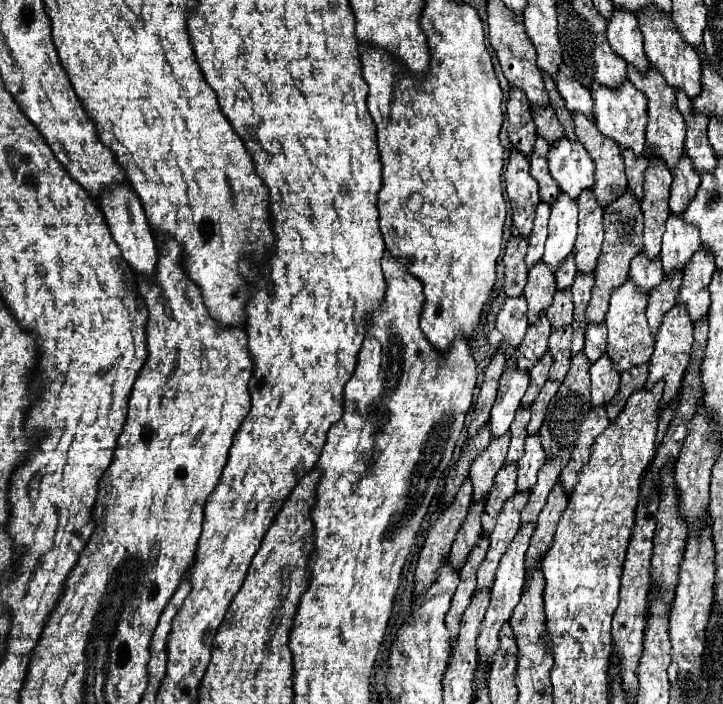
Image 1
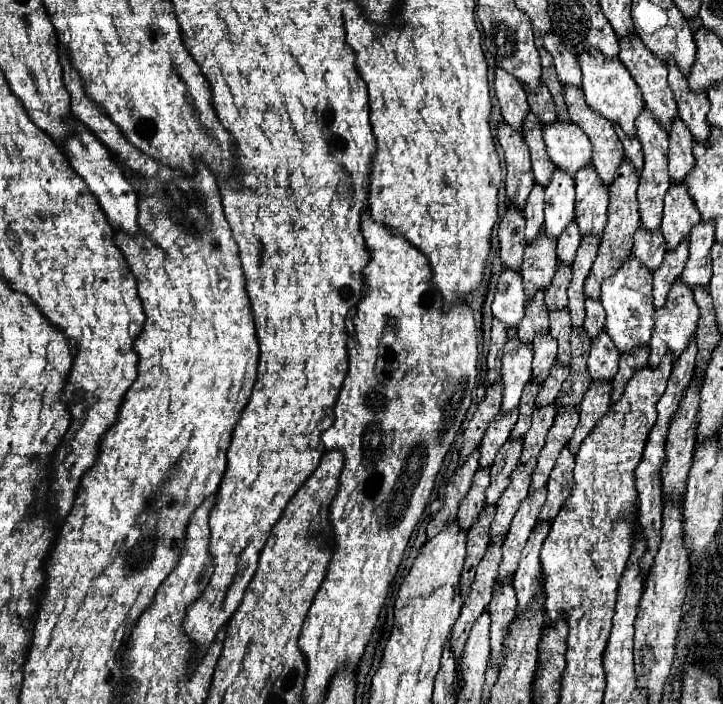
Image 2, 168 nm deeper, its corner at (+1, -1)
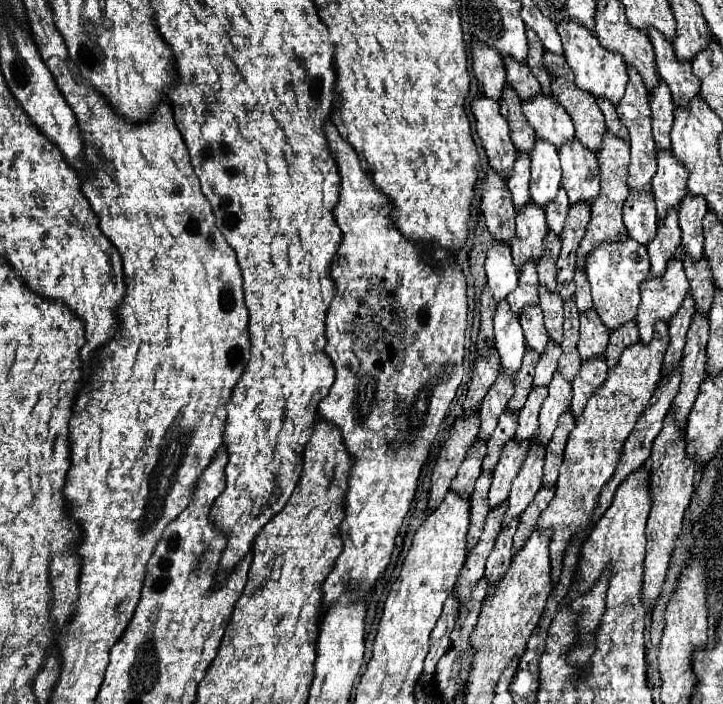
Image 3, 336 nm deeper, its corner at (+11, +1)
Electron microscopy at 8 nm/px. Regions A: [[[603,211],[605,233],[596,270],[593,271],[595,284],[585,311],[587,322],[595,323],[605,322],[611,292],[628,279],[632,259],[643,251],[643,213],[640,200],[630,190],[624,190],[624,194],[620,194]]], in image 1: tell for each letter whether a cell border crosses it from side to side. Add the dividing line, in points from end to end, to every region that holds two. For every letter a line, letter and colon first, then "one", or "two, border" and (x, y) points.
A: one

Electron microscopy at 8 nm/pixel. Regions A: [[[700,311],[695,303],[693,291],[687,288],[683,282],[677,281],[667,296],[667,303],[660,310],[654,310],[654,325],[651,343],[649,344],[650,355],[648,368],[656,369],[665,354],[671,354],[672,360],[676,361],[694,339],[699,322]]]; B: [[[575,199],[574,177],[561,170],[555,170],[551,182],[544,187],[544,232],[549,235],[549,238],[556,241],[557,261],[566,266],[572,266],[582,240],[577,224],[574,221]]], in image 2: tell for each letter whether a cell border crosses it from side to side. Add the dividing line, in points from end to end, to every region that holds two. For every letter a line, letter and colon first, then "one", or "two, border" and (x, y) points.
A: one
B: two, border (573, 221), (563, 230), (556, 241)

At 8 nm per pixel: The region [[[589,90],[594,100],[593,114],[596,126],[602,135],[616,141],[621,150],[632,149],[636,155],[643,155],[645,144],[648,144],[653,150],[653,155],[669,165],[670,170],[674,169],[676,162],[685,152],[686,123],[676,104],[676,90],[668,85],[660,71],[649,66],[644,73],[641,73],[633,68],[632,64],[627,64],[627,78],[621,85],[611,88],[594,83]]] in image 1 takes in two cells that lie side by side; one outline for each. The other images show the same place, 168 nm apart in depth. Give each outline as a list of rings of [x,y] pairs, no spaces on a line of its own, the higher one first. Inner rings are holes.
[[[627,64],[627,78],[647,98],[646,144],[651,146],[653,155],[669,165],[670,170],[674,169],[685,152],[686,137],[686,123],[676,104],[676,90],[668,85],[660,71],[651,66],[641,73],[632,64]]]
[[[626,78],[616,88],[594,83],[589,87],[594,100],[593,114],[602,135],[616,141],[621,150],[632,149],[636,155],[644,154],[646,144],[647,98]]]

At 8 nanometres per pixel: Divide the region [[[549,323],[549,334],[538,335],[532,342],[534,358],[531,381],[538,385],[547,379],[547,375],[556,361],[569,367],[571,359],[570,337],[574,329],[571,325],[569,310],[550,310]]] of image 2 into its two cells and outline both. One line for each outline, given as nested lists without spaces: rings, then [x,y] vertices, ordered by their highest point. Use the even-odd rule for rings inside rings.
[[[568,309],[549,311],[549,334],[557,341],[558,353],[556,361],[563,366],[570,363],[570,337],[574,329],[571,325],[571,317]]]
[[[550,334],[538,335],[532,342],[534,358],[532,361],[531,381],[541,385],[547,379],[551,367],[556,362],[557,341]]]

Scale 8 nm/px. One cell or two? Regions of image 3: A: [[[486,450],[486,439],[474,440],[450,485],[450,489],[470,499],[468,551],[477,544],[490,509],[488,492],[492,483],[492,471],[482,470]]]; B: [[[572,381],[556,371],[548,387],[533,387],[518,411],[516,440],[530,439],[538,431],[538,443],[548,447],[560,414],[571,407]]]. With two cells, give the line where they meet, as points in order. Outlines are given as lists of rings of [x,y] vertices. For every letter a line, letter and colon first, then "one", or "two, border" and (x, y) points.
A: two, border (482, 470), (476, 478), (470, 497)
B: two, border (548, 387), (547, 395), (542, 401), (538, 414), (538, 430)

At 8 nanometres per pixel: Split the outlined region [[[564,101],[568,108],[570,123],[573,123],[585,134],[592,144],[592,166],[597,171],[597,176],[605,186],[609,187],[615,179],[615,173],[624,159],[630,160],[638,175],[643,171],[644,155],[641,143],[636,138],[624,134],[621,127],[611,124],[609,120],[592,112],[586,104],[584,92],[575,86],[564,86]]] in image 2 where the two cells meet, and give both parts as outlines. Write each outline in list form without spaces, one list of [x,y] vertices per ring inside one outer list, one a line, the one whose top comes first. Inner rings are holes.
[[[564,86],[564,101],[570,123],[579,126],[592,144],[592,166],[597,176],[609,187],[625,159],[624,148],[615,133],[614,124],[592,112],[586,104],[582,89]]]
[[[614,125],[614,130],[624,148],[625,159],[630,160],[637,174],[640,175],[644,166],[644,155],[641,143],[637,140],[637,137],[631,138],[627,134],[624,134],[622,128],[617,125]]]

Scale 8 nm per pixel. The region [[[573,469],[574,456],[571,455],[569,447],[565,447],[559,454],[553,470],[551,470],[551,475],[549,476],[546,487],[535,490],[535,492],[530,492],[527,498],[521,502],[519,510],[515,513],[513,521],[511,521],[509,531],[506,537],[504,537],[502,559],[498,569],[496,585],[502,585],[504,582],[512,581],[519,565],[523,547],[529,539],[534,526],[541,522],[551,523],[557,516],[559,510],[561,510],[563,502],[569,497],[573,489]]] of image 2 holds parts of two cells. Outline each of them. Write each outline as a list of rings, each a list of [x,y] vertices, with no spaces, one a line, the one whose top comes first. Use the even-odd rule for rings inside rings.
[[[565,447],[559,454],[551,475],[546,484],[547,497],[538,517],[538,523],[549,522],[557,516],[563,502],[569,497],[573,489],[574,456],[569,447]]]
[[[544,487],[535,490],[535,492],[530,492],[527,498],[521,502],[519,510],[511,521],[509,531],[504,537],[502,559],[498,569],[496,585],[511,582],[513,576],[515,576],[523,547],[534,526],[538,524],[538,517],[546,497],[547,489]]]

